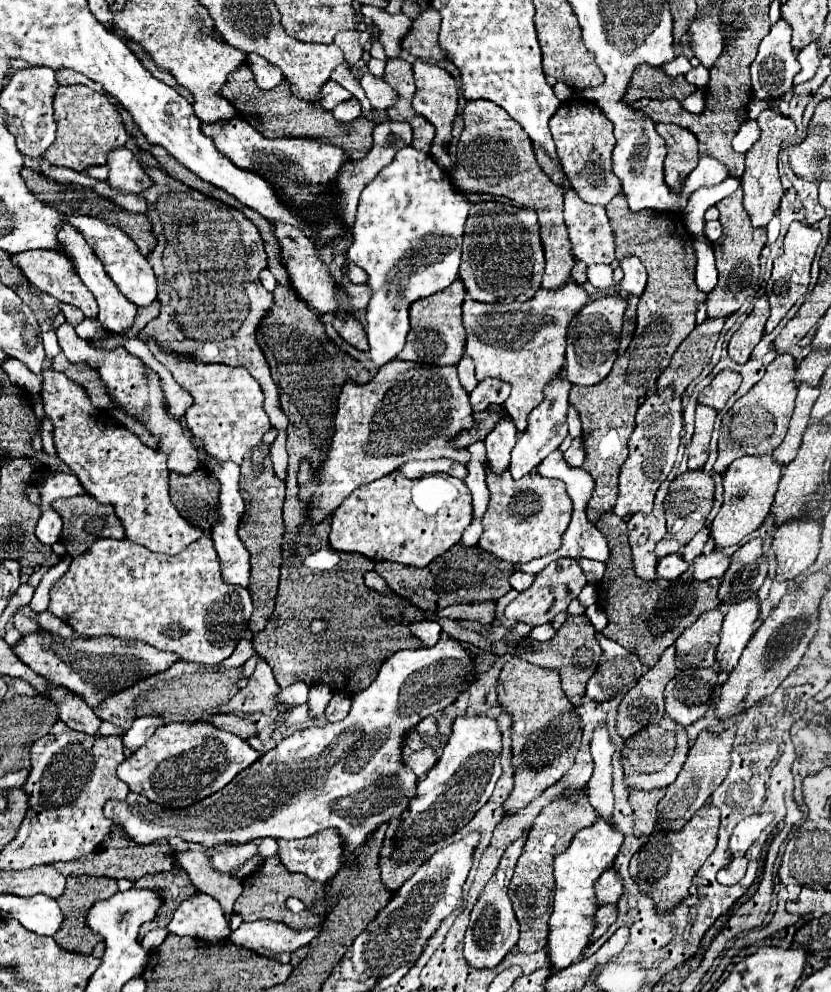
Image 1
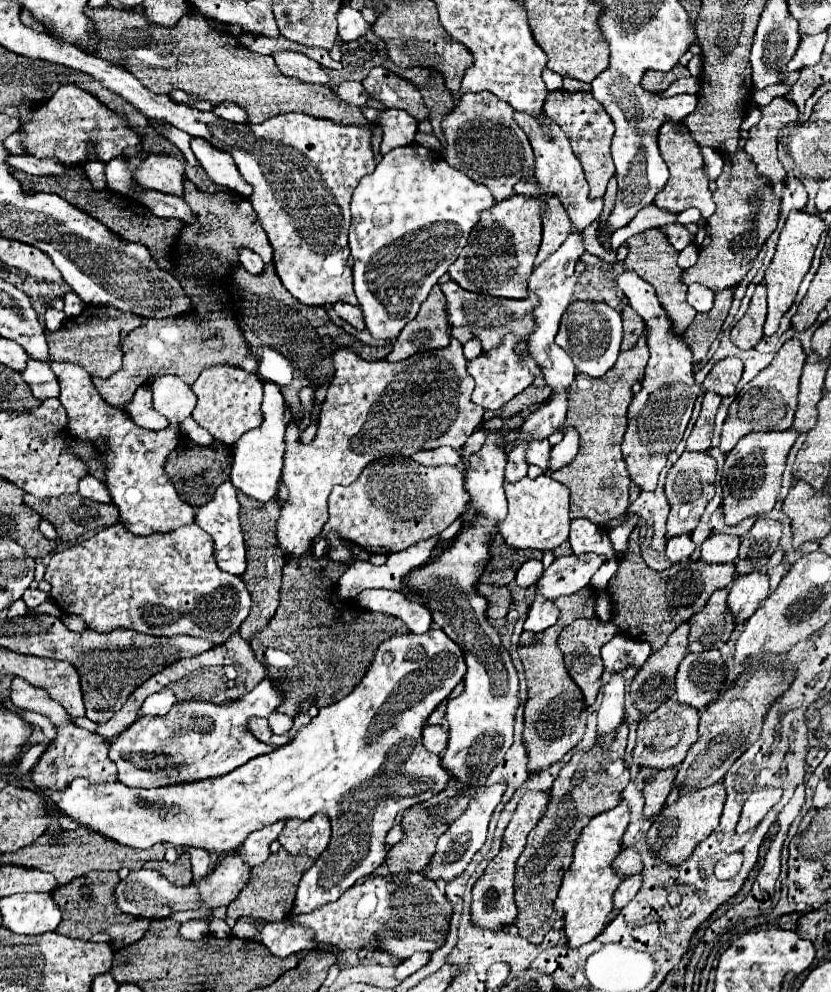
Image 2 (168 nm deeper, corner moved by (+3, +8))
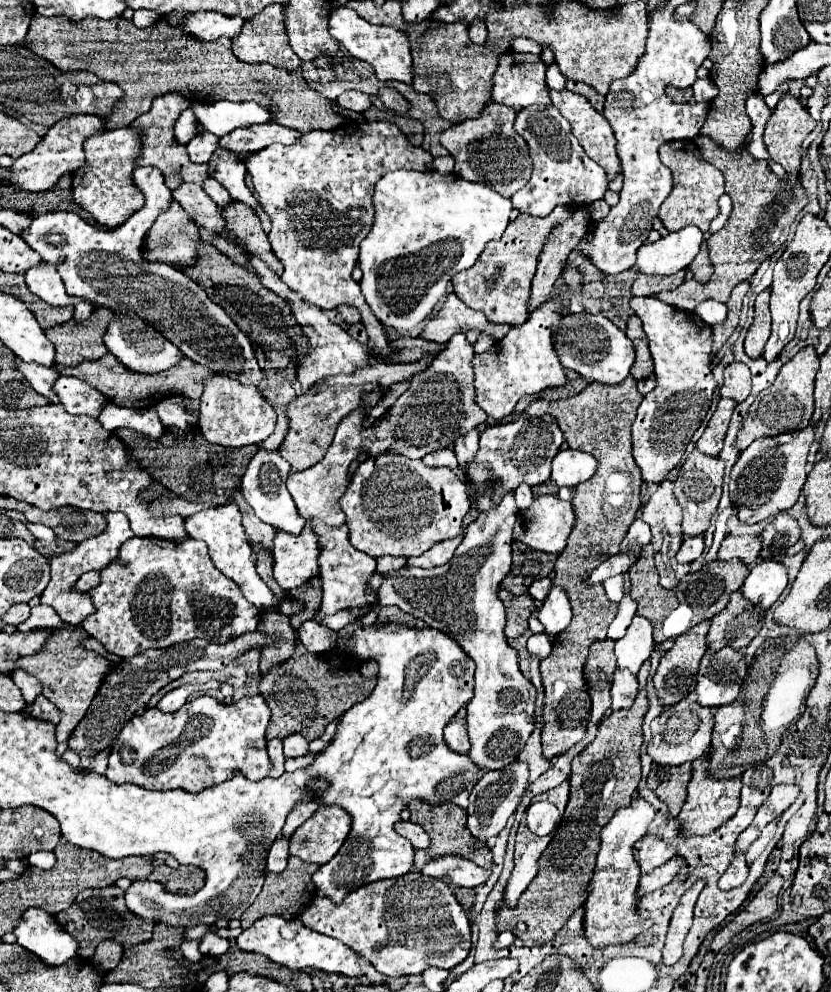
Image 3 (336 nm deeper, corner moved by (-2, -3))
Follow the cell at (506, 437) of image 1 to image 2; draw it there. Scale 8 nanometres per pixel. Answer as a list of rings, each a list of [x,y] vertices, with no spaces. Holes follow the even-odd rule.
[[[493,430],[487,444],[469,456],[469,466],[465,468],[463,486],[471,496],[469,508],[473,514],[467,518],[461,532],[453,538],[453,544],[445,552],[441,552],[435,560],[411,570],[403,578],[403,584],[413,594],[423,598],[423,604],[431,612],[433,622],[455,644],[459,644],[465,654],[465,690],[461,696],[447,700],[449,744],[443,754],[443,764],[461,784],[469,788],[485,782],[491,770],[511,748],[515,712],[519,708],[517,670],[511,662],[509,650],[501,644],[499,630],[487,622],[487,600],[477,594],[477,580],[491,560],[489,542],[497,534],[497,522],[503,522],[507,514],[507,500],[503,490],[507,454],[495,444],[497,434],[505,432]]]

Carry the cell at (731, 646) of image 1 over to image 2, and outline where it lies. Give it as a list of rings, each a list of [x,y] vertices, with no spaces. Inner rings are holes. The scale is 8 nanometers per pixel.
[[[753,570],[733,580],[729,588],[729,608],[735,616],[735,622],[745,622],[759,604],[769,596],[769,576],[765,572]]]

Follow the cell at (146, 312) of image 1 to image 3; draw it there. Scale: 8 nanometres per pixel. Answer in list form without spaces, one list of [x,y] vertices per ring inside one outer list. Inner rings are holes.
[[[94,309],[94,313],[82,323],[70,319],[68,323],[48,329],[46,337],[56,347],[56,365],[74,367],[84,361],[98,361],[98,357],[104,357],[108,349],[102,339],[112,319],[114,313]]]

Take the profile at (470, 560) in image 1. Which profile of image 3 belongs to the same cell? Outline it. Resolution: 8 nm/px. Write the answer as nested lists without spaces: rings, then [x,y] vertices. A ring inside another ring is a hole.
[[[514,543],[512,545],[512,569],[502,579],[500,587],[506,589],[508,593],[516,593],[516,595],[526,593],[534,579],[550,577],[556,557],[558,555],[534,553],[534,549],[530,551],[522,543]]]

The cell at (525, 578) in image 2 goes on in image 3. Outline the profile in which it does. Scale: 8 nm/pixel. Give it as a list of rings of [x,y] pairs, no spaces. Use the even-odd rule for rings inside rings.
[[[548,577],[536,579],[536,581],[530,585],[530,589],[528,589],[528,593],[530,593],[536,601],[544,601],[544,597],[548,595],[548,591],[550,591],[550,579],[548,579]]]

